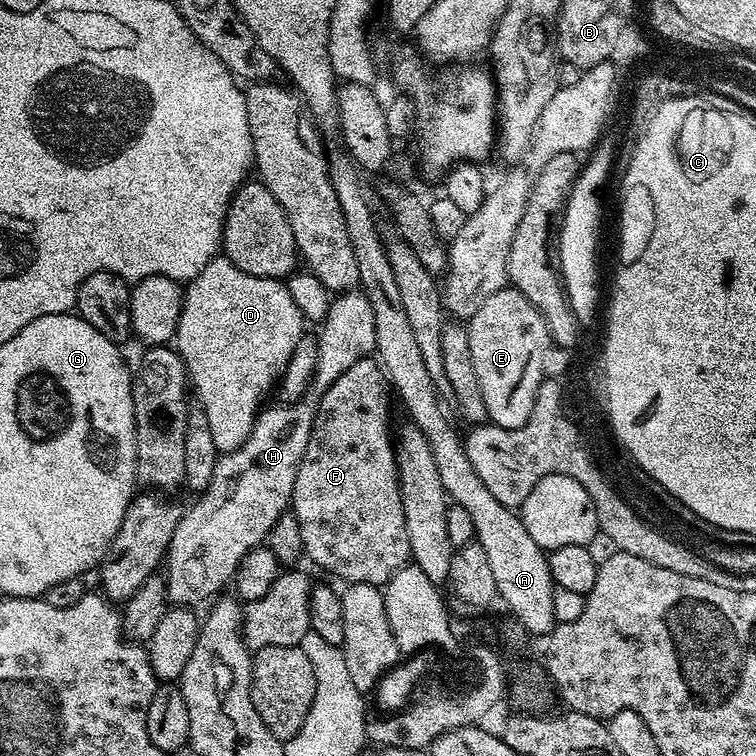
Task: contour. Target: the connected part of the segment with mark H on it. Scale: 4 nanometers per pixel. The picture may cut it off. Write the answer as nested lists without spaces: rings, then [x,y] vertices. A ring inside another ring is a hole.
[[[353,290],[351,292],[339,293],[333,299],[330,310],[326,314],[324,320],[319,321],[318,335],[316,341],[318,342],[318,366],[314,366],[314,378],[312,379],[312,385],[306,390],[306,394],[302,394],[302,398],[298,402],[293,404],[285,404],[283,402],[277,403],[277,408],[265,407],[263,411],[257,415],[254,426],[250,430],[250,434],[246,438],[246,442],[242,446],[238,446],[232,452],[226,452],[217,455],[216,465],[214,466],[214,474],[210,474],[210,486],[206,486],[206,490],[199,493],[195,497],[196,500],[189,508],[183,509],[178,526],[174,530],[174,538],[170,538],[170,546],[166,553],[166,569],[168,573],[163,573],[162,579],[164,581],[164,587],[166,589],[166,595],[173,605],[176,606],[197,606],[203,600],[211,601],[213,598],[219,597],[220,592],[224,587],[233,583],[238,566],[244,560],[246,554],[250,554],[256,548],[261,547],[267,541],[270,530],[274,526],[274,522],[278,522],[278,518],[283,512],[289,511],[292,503],[292,491],[294,490],[294,478],[298,474],[298,466],[302,462],[302,454],[306,454],[306,442],[310,442],[310,430],[314,426],[314,418],[316,417],[316,411],[320,405],[320,399],[322,394],[326,390],[330,390],[330,386],[334,386],[334,382],[338,382],[338,378],[342,378],[342,374],[346,374],[346,370],[350,370],[350,366],[354,366],[354,362],[363,360],[373,355],[376,346],[376,331],[374,330],[374,310],[372,309],[372,303],[369,302],[367,297],[364,296],[363,291]]]

